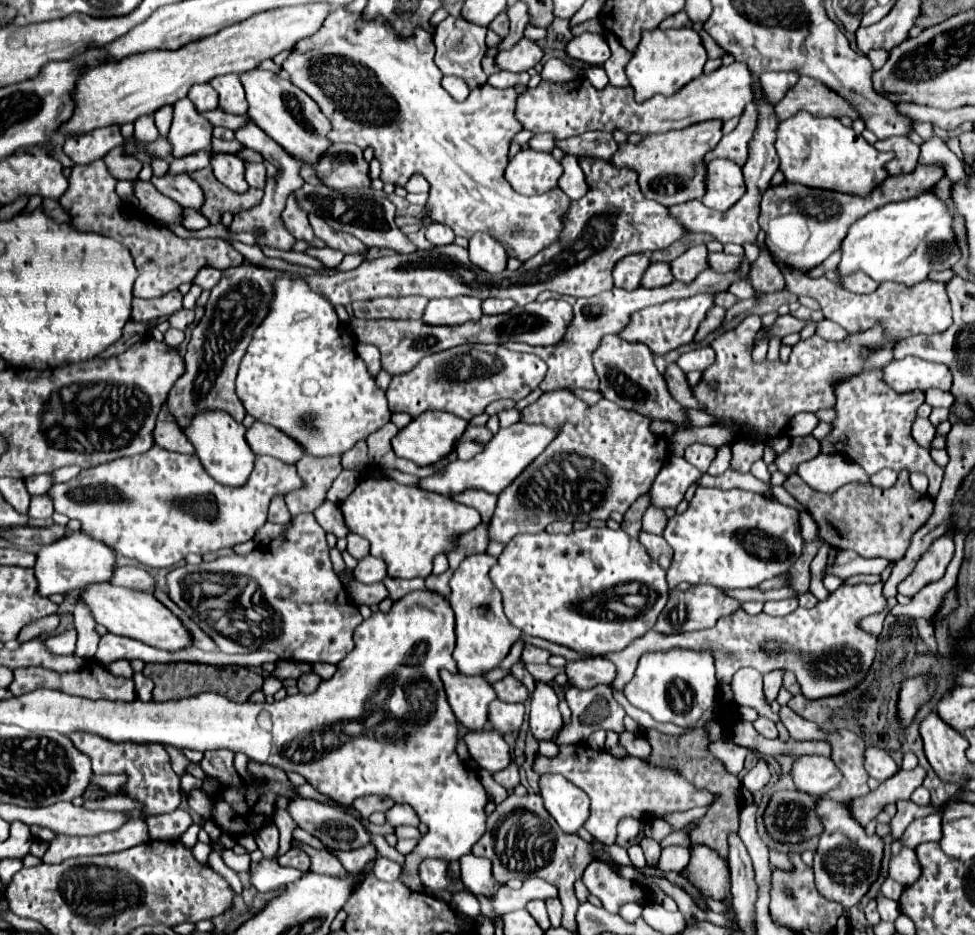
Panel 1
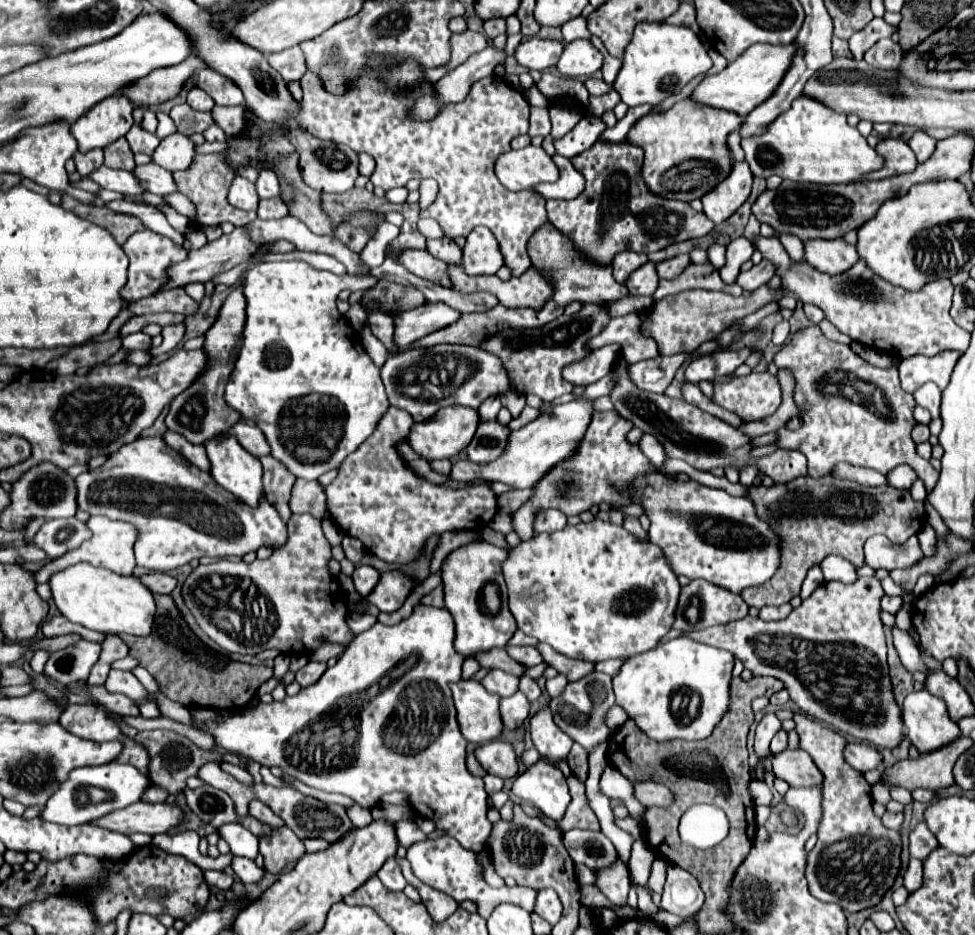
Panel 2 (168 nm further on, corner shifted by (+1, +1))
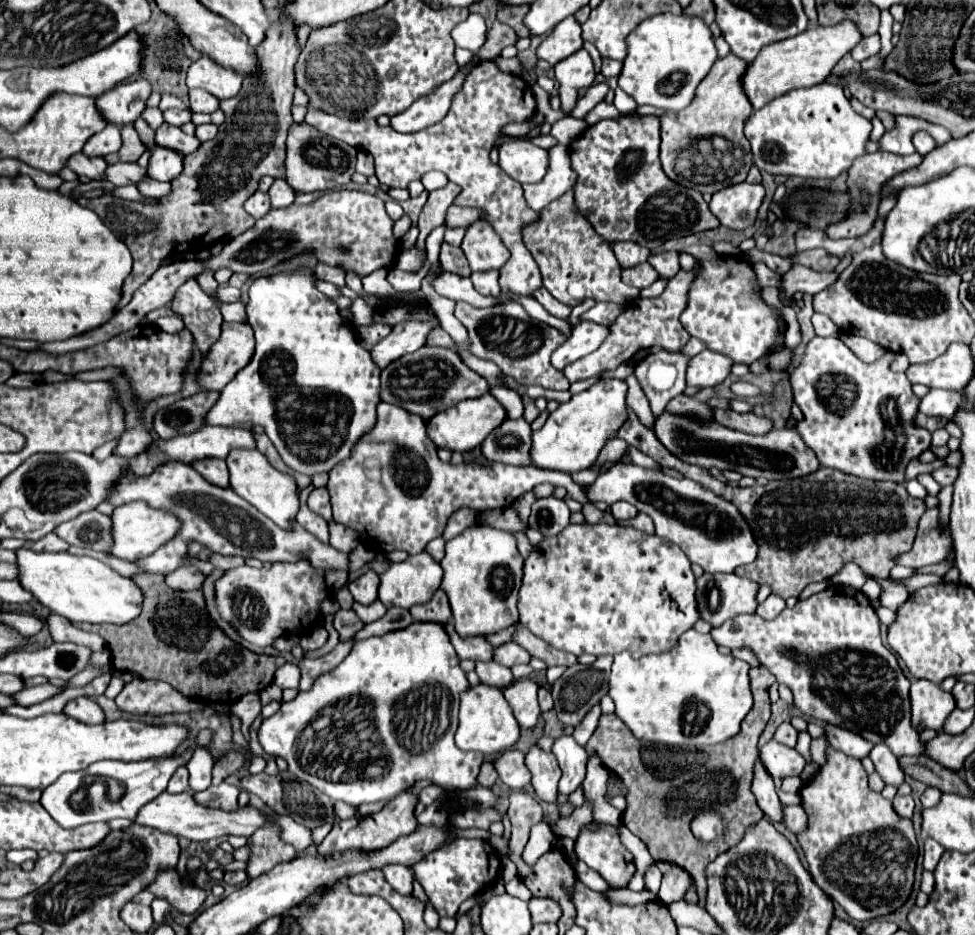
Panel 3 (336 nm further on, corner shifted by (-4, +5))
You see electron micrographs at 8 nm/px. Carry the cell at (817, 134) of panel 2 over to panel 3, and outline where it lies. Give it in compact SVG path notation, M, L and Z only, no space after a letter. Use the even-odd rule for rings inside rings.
M822 82L810 88L790 90L756 110L746 122L744 136L752 146L754 164L760 172L800 178L838 178L850 170L856 158L866 154L870 130L870 120L854 112L842 88Z

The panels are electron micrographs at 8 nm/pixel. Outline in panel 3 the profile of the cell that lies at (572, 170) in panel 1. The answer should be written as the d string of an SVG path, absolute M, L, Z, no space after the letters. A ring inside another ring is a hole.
M556 144L554 148L548 150L548 154L550 154L550 170L548 170L546 178L542 182L538 182L538 184L522 186L524 196L528 198L526 202L534 210L542 210L544 206L558 200L568 190L574 190L576 172L570 166L568 148L562 146L562 144Z

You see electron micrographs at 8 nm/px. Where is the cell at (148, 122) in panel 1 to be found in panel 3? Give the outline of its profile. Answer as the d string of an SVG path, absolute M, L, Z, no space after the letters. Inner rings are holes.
M146 108L146 110L142 112L142 118L144 118L144 120L150 124L150 128L154 128L154 130L164 122L160 108Z

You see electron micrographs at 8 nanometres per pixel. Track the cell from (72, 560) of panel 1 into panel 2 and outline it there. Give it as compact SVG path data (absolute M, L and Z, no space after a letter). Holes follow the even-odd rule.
M91 516L89 522L87 522L87 526L93 532L93 536L87 542L83 542L77 550L63 554L61 558L53 560L51 564L47 564L39 572L35 572L35 582L37 584L47 582L53 572L63 570L65 566L71 566L71 564L77 564L77 562L89 562L89 564L93 564L97 568L107 568L107 570L113 570L115 574L121 574L121 576L133 574L133 568L135 568L133 546L135 546L135 540L137 540L137 528L133 524L129 524L129 522L109 520L105 516Z

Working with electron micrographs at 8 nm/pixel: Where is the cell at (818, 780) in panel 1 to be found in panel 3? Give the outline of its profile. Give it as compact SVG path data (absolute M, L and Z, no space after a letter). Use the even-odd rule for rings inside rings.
M770 740L760 750L760 756L764 758L768 774L774 776L774 778L800 776L802 770L804 770L804 766L806 766L806 758L796 748L782 746L782 744L774 742L774 740Z

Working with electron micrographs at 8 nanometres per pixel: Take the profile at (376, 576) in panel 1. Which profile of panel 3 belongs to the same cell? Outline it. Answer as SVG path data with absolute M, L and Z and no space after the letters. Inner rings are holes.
M368 570L360 578L350 582L348 588L354 600L358 600L360 604L370 604L378 598L378 584L380 584L380 576L374 570Z

